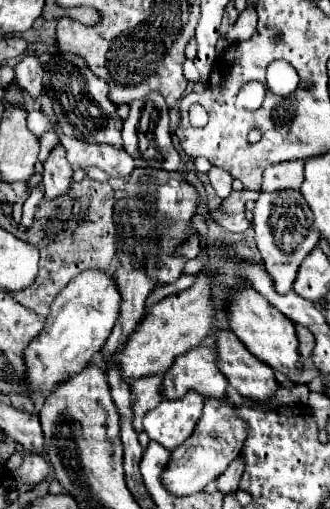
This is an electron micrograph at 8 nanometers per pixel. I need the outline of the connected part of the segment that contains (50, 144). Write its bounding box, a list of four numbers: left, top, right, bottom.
[38,132,58,164]

